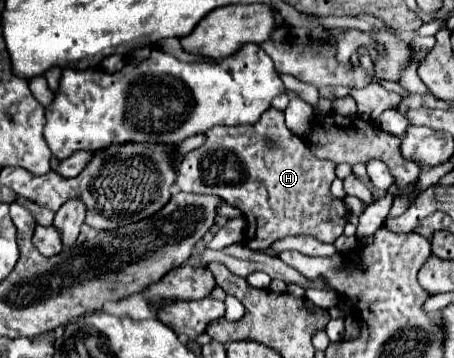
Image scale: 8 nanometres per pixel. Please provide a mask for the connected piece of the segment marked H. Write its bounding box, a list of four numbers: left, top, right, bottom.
[176,108,348,250]

